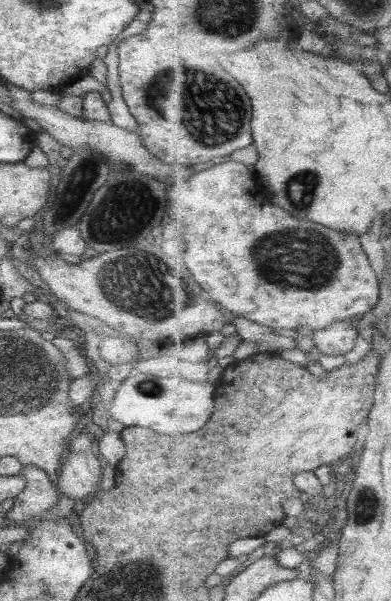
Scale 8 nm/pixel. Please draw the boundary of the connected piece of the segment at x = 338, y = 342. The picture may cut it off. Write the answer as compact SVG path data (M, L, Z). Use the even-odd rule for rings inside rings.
M356 320L336 321L323 329L315 329L311 336L315 341L315 351L327 355L345 355L353 351L359 331Z

